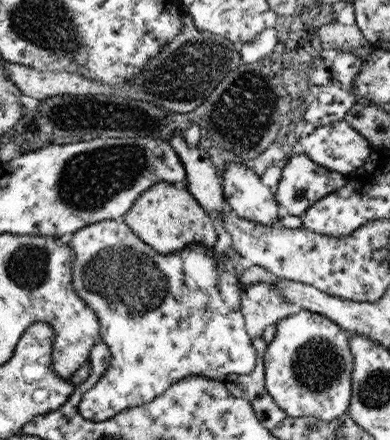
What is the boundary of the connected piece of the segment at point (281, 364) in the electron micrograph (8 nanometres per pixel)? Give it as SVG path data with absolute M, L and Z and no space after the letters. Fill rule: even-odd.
M302 309L275 322L274 340L264 353L265 387L288 417L308 417L330 422L347 414L352 398L353 354L348 336L333 320Z

